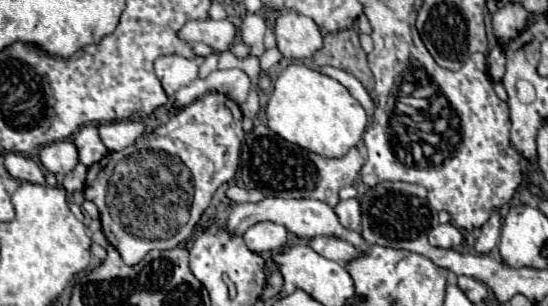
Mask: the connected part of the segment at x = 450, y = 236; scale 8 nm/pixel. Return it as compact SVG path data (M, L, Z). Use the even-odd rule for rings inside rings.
M447 222L447 224L439 224L429 232L429 242L439 248L457 248L463 242L463 234L457 226Z

